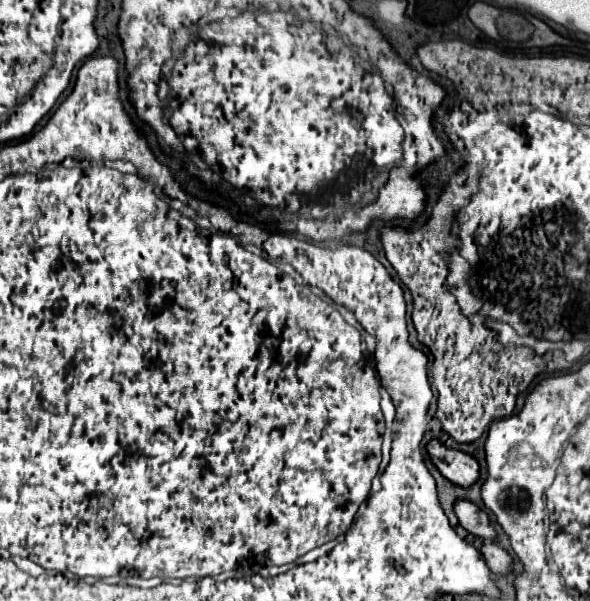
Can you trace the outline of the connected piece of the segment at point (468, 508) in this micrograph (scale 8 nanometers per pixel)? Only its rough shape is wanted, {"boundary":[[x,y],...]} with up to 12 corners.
{"boundary":[[456,500],[460,526],[484,540],[496,538],[486,512],[470,500]]}

